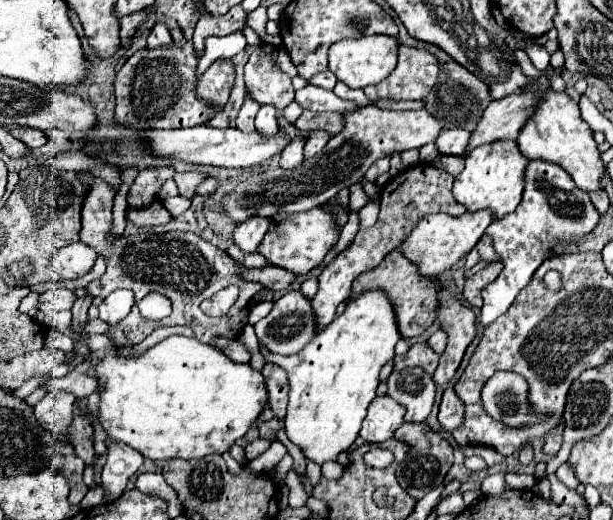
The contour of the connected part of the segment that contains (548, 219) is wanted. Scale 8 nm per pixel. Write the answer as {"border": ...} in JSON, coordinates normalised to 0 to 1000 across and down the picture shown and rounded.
{"border":[[[863,310],[856,325],[856,363],[847,398],[837,410],[824,413],[817,425],[808,425],[794,437],[794,452],[804,456],[804,475],[817,490],[824,517],[801,548],[788,552],[785,621],[798,625],[830,594],[847,560],[866,540],[873,517],[889,498],[896,498],[899,479],[909,471],[909,460],[945,460],[964,448],[974,429],[974,402],[967,398],[958,371],[945,367],[922,325],[896,310]]]}

